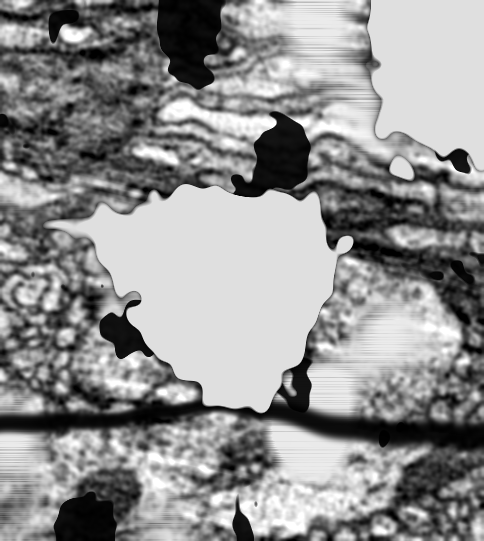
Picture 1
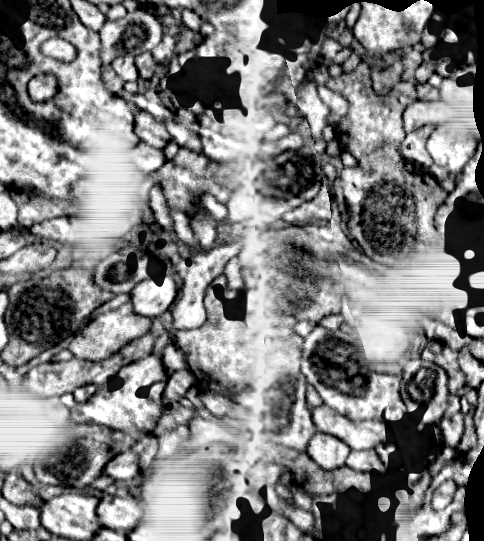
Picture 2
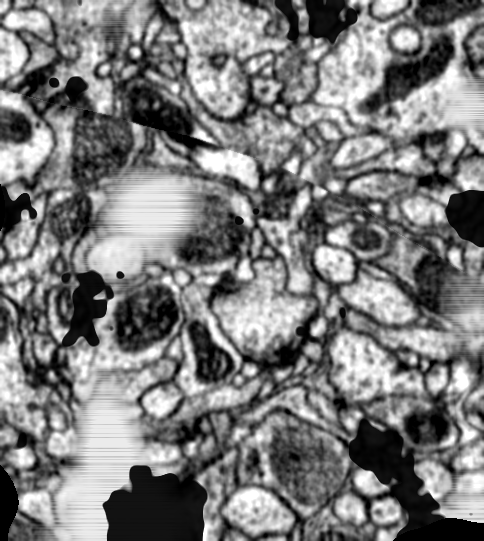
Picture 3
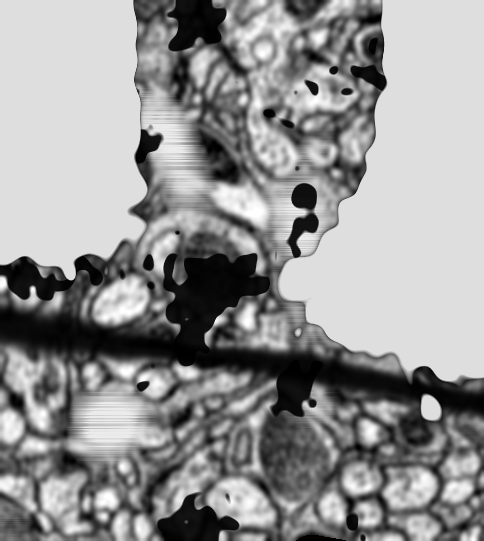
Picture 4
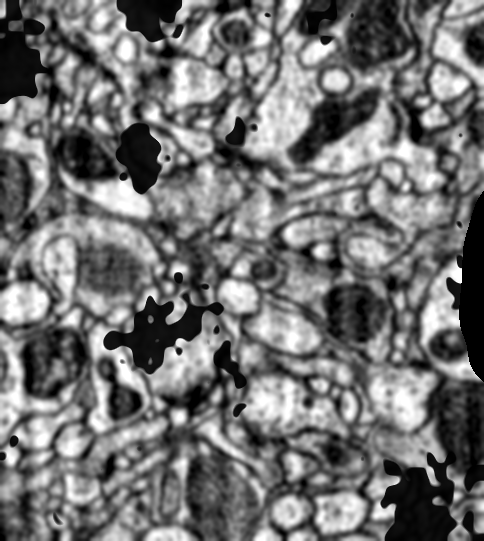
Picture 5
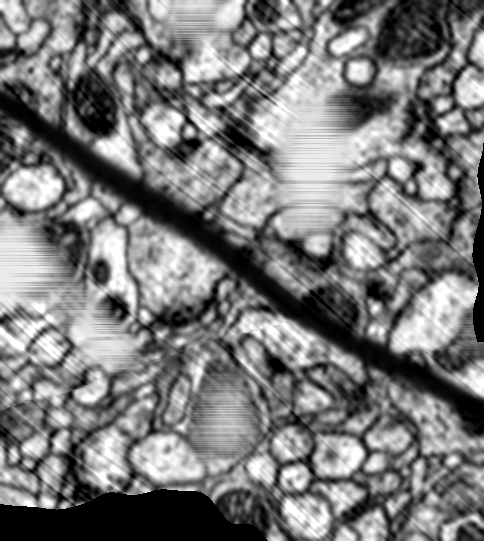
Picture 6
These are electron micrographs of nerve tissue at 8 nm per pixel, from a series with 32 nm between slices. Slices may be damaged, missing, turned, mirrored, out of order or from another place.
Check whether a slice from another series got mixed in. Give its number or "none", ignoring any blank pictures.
1

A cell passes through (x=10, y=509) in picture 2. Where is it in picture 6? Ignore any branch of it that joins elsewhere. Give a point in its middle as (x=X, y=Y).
(x=376, y=463)

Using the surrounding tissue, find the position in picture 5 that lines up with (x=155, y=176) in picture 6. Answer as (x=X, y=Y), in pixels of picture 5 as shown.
(x=158, y=203)

